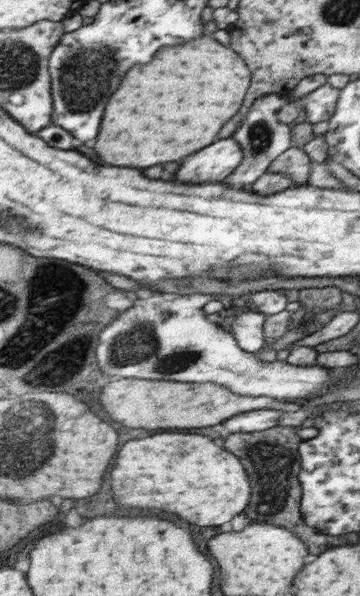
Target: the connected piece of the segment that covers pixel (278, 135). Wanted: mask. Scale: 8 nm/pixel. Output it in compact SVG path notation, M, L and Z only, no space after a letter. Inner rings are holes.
M272 93L259 97L249 107L250 111L246 113L246 119L242 121L242 127L234 133L236 143L242 147L242 163L233 169L234 175L228 175L222 183L230 185L234 189L248 189L250 191L252 183L263 173L267 173L272 160L293 146L291 128L288 123L280 123L277 116L277 111L287 102L287 96Z

